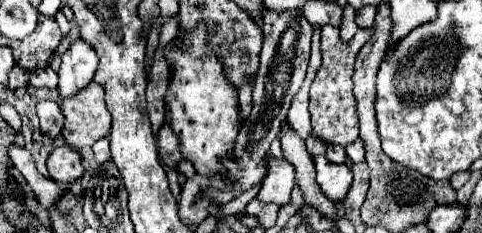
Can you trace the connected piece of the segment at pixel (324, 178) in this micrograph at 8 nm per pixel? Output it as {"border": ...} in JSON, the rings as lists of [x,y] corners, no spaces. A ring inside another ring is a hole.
{"border":[[[313,155],[311,159],[313,159],[313,165],[317,169],[317,183],[319,183],[321,191],[333,203],[345,199],[345,195],[351,187],[351,181],[353,181],[351,169],[345,163],[343,165],[331,163],[325,155]]]}

